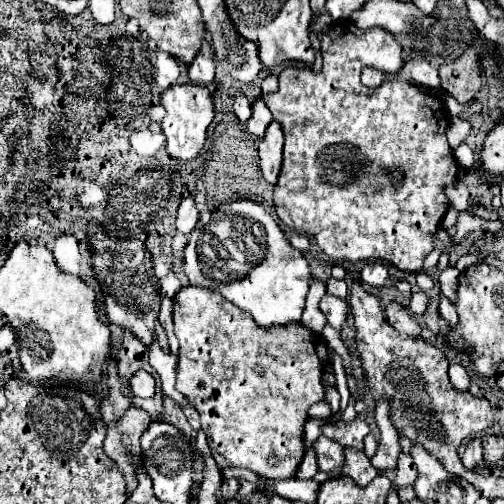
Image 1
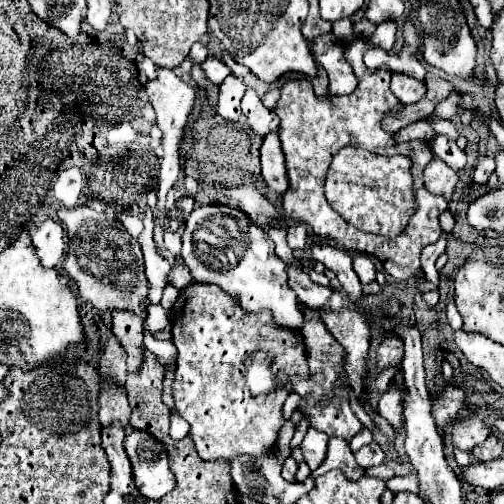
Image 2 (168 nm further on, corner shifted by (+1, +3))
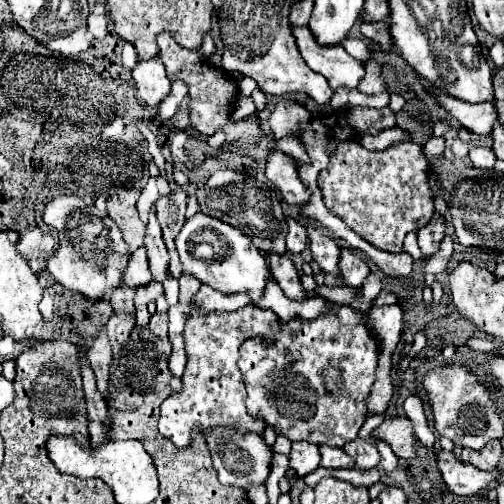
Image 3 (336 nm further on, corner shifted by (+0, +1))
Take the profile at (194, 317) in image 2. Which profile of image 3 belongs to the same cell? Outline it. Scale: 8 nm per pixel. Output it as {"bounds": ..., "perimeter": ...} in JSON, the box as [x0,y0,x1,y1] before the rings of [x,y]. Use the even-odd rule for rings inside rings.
{"bounds":[158,306,280,448],"perimeter":[[[194,306],[186,326],[184,326],[184,344],[188,354],[188,364],[182,374],[182,390],[168,396],[162,402],[158,430],[178,448],[188,448],[192,444],[192,434],[212,428],[230,428],[238,436],[248,432],[264,436],[266,422],[260,418],[252,418],[244,406],[246,388],[242,382],[242,374],[238,370],[240,346],[250,336],[264,336],[270,342],[280,336],[280,318],[272,310],[258,306],[242,306],[234,312],[204,312],[200,306]]]}

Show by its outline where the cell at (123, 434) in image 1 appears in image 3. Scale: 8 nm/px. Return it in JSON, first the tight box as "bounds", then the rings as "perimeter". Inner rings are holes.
{"bounds":[88,330,112,396],"perimeter":[[[104,330],[94,340],[94,344],[92,344],[90,352],[88,352],[88,362],[90,362],[90,368],[96,374],[96,382],[98,382],[100,394],[108,396],[108,378],[110,378],[110,364],[112,364],[112,348],[110,348],[110,342],[108,342]]]}

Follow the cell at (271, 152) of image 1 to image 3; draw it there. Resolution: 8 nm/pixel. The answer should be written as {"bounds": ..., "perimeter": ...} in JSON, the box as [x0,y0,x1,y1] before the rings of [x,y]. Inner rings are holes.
{"bounds":[266,148,310,206],"perimeter":[[[272,148],[268,152],[266,178],[282,192],[282,196],[284,196],[284,200],[288,204],[300,206],[300,204],[308,202],[310,194],[308,194],[306,186],[298,178],[298,170],[296,170],[294,158],[286,156],[284,152],[280,152],[276,148]]]}

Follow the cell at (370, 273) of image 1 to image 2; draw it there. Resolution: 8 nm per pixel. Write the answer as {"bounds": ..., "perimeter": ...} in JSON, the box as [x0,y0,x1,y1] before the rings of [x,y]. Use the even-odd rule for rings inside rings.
{"bounds":[353,254,375,284],"perimeter":[[[357,254],[353,258],[353,268],[355,268],[355,274],[359,276],[361,284],[369,284],[375,280],[375,264],[371,262],[371,258],[367,254]]]}

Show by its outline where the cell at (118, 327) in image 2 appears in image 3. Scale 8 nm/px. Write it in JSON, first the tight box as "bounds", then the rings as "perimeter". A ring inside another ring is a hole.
{"bounds":[110,284,137,316],"perimeter":[[[126,284],[122,288],[114,289],[110,296],[110,304],[116,314],[134,316],[134,297],[137,289]]]}

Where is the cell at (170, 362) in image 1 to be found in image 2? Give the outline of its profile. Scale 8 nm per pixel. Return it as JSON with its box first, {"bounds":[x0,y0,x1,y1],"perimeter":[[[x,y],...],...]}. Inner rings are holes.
{"bounds":[147,304,171,334],"perimeter":[[[149,304],[147,306],[147,326],[149,326],[149,330],[151,330],[151,334],[153,332],[161,331],[161,328],[165,328],[165,326],[169,326],[171,324],[171,312],[169,310],[165,310],[163,306],[159,306],[159,304]]]}

